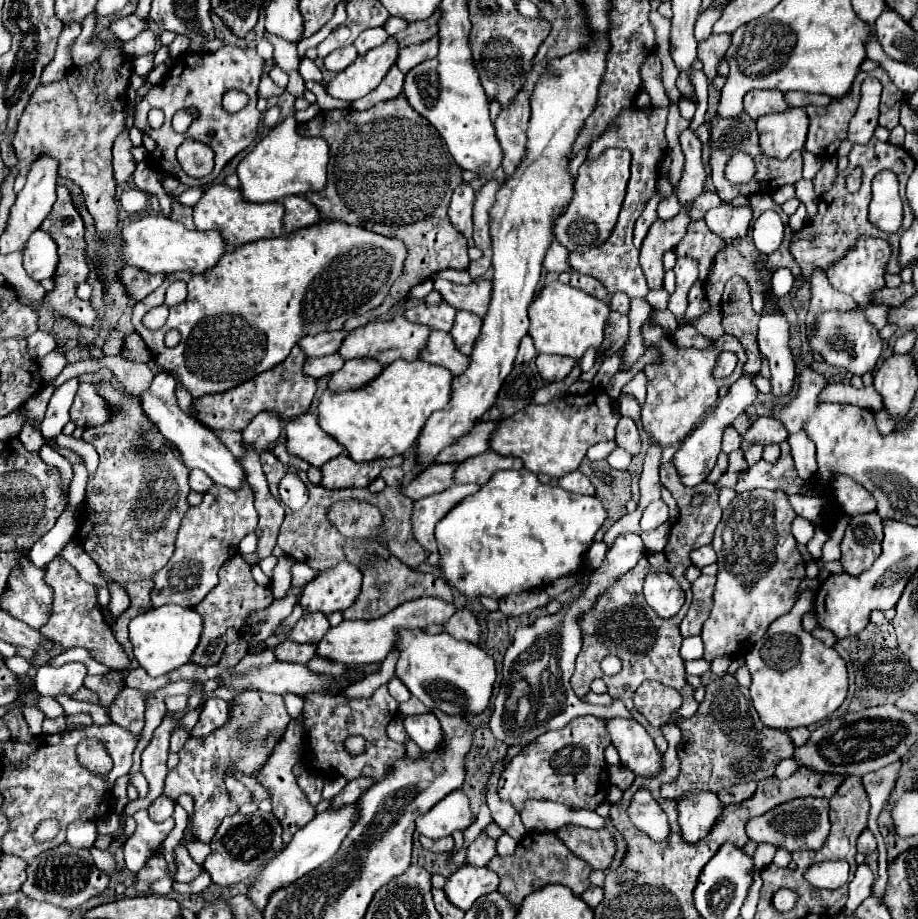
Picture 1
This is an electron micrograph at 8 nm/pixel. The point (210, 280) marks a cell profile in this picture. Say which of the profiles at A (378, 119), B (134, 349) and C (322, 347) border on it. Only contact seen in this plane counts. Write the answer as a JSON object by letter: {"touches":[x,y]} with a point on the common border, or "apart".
{"A":{"touches":[377,233]},"B":{"touches":[144,342]},"C":{"touches":[318,333]}}

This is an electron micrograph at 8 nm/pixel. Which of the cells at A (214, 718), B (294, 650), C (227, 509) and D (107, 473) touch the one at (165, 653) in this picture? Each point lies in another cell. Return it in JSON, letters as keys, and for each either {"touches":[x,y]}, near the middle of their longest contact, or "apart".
{"A":"apart","B":"apart","C":{"touches":[174,603]},"D":{"touches":[127,629]}}

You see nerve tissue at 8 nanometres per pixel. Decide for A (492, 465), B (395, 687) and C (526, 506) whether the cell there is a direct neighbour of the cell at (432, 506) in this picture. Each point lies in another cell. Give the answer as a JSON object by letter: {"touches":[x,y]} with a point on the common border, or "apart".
{"A":{"touches":[467,483]},"B":"apart","C":{"touches":[447,513]}}

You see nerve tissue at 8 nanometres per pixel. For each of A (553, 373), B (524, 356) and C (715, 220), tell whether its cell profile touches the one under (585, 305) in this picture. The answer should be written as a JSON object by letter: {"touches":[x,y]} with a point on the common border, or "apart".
{"A":{"touches":[557,355]},"B":{"touches":[533,343]},"C":"apart"}

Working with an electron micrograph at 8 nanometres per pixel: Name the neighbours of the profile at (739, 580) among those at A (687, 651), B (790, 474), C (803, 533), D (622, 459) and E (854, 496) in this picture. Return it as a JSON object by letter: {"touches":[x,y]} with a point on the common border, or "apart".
{"A":{"touches":[703,645]},"B":{"touches":[764,488]},"C":{"touches":[791,530]},"D":"apart","E":"apart"}

